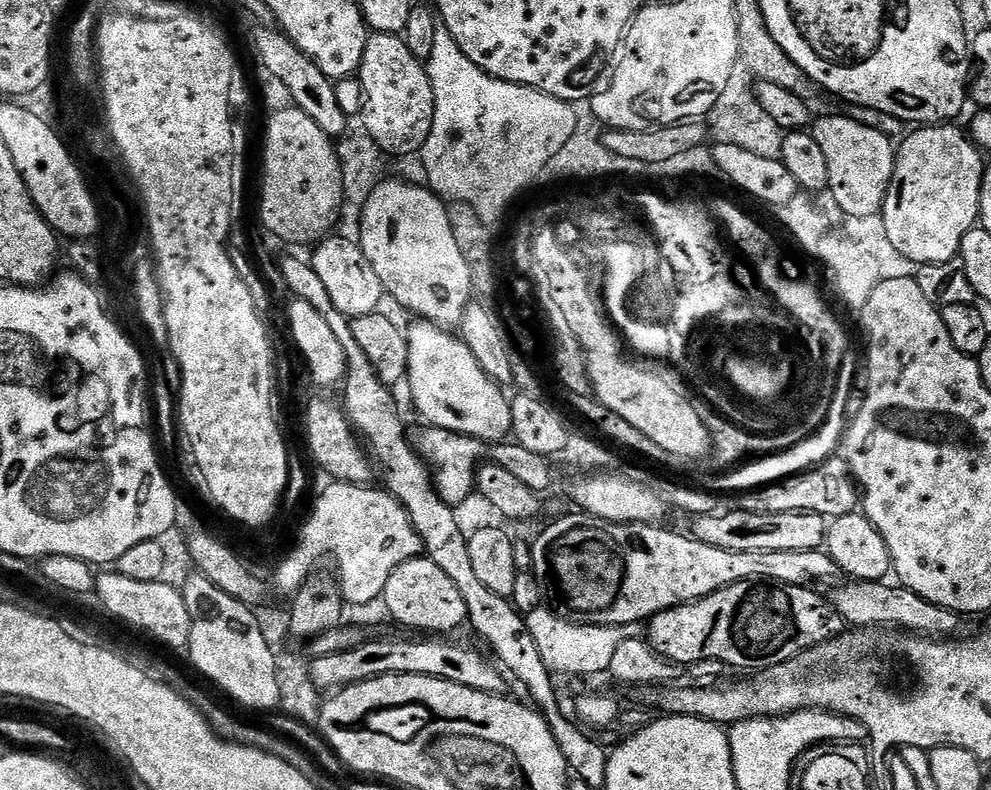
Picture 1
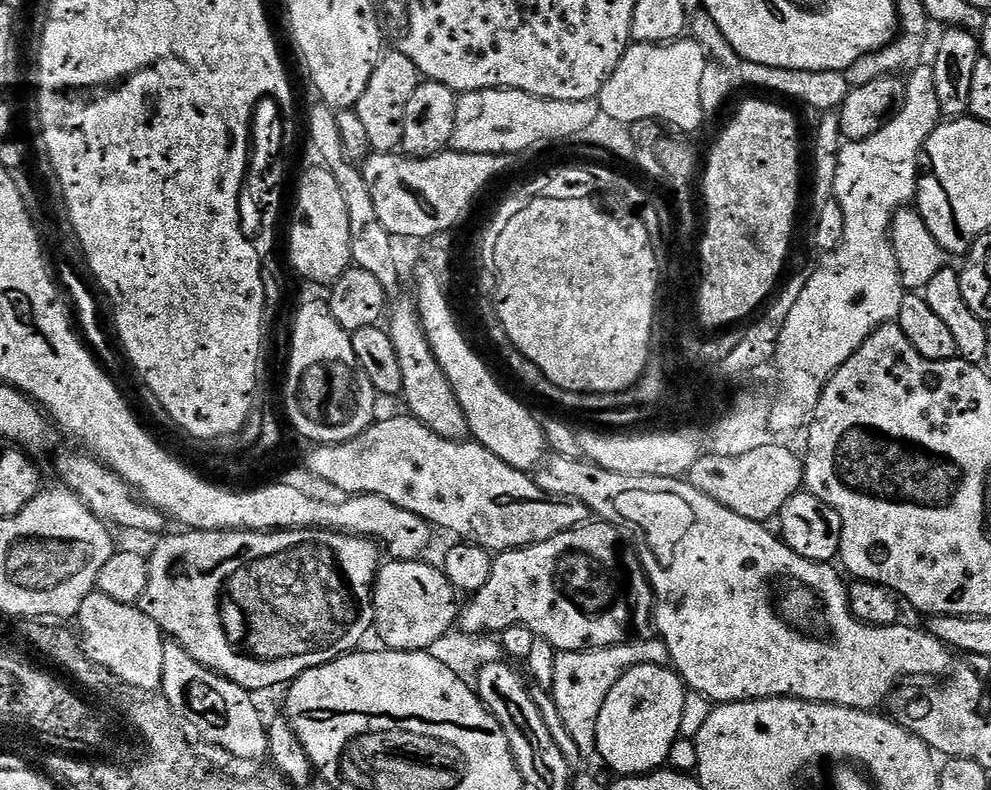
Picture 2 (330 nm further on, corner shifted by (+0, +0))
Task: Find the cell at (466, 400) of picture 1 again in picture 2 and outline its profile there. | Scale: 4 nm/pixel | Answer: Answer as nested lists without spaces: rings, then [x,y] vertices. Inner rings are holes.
[[[553,455],[551,459],[539,469],[541,472],[540,476],[538,475],[538,483],[541,488],[546,489],[547,492],[553,492],[555,496],[572,496],[575,500],[582,501],[603,523],[610,524],[617,530],[623,530],[625,533],[636,531],[644,535],[640,552],[638,551],[638,559],[640,567],[644,569],[644,575],[648,577],[648,583],[652,585],[654,607],[651,609],[653,612],[650,612],[650,620],[656,623],[655,635],[666,642],[666,650],[670,650],[672,659],[671,667],[685,685],[691,691],[711,700],[713,705],[737,704],[743,700],[769,700],[771,696],[791,696],[794,700],[813,700],[819,704],[837,704],[847,708],[876,710],[881,707],[879,704],[895,690],[899,680],[904,680],[907,676],[940,678],[953,667],[953,653],[942,641],[934,638],[931,632],[923,627],[911,628],[907,622],[891,624],[885,628],[863,624],[852,613],[852,607],[848,605],[848,584],[845,577],[839,571],[836,573],[831,563],[802,558],[802,554],[794,554],[794,550],[790,550],[790,546],[784,543],[773,529],[773,533],[768,529],[771,527],[765,526],[759,520],[742,518],[734,514],[734,510],[722,506],[722,502],[714,502],[714,498],[702,494],[702,490],[689,484],[687,479],[674,476],[614,474],[584,458],[571,460],[565,456]]]

